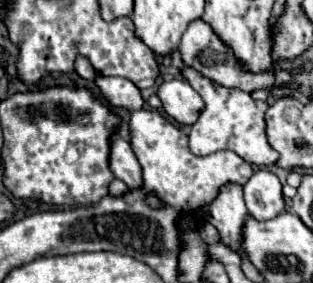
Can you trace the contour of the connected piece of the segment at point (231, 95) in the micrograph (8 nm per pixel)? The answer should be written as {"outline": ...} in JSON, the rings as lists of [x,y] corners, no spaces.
{"outline":[[[184,67],[182,75],[206,103],[200,119],[192,125],[190,131],[190,151],[194,155],[210,155],[220,149],[230,149],[252,165],[272,165],[278,159],[276,151],[272,151],[272,147],[264,139],[264,113],[268,109],[264,101],[254,101],[250,93],[244,93],[240,89],[228,89],[214,81],[208,81],[192,67]]]}

